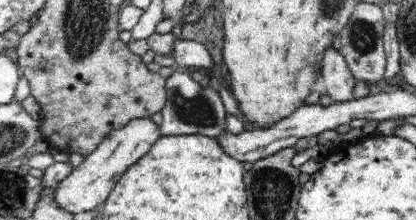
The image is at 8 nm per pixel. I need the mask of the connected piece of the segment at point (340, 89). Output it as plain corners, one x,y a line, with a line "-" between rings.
332,45
324,50
320,60
320,75
326,92
334,102
346,102
354,99
354,84
357,79
349,69
343,54

